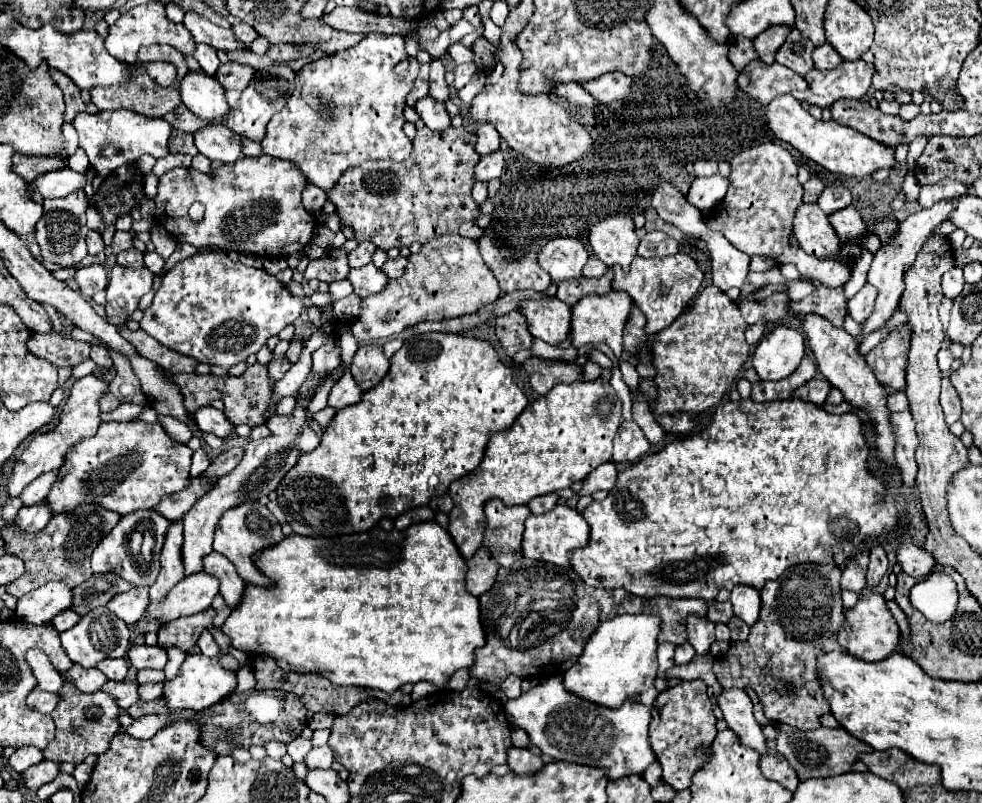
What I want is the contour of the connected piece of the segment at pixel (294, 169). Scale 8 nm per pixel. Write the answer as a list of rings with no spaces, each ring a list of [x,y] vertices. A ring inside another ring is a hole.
[[[262,154],[258,158],[238,158],[234,164],[222,164],[214,170],[212,176],[202,174],[194,168],[172,168],[158,180],[158,194],[154,198],[154,222],[162,224],[178,242],[192,244],[196,248],[202,246],[220,246],[224,250],[254,254],[254,256],[276,256],[286,258],[288,254],[302,252],[306,244],[312,242],[316,230],[316,218],[306,212],[302,206],[302,192],[308,186],[302,170],[292,162],[282,158],[270,158]],[[192,202],[202,202],[206,206],[206,214],[200,222],[190,220],[188,208]]]

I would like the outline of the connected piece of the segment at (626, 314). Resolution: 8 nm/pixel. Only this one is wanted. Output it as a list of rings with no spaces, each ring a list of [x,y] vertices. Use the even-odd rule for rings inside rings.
[[[610,292],[610,294],[604,294],[604,296],[596,296],[596,294],[584,296],[572,308],[572,330],[570,330],[572,346],[582,348],[586,344],[604,342],[604,344],[610,346],[610,350],[616,354],[616,358],[620,358],[622,352],[624,352],[624,346],[622,346],[624,326],[630,318],[632,306],[634,306],[634,300],[626,292]]]

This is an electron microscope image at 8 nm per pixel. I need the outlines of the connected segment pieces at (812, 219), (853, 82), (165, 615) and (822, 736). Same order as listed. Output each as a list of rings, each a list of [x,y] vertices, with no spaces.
[[[802,204],[794,218],[794,236],[806,254],[826,258],[842,248],[840,238],[834,234],[828,216],[818,204]]]
[[[844,60],[838,68],[832,70],[812,70],[806,74],[806,82],[820,100],[808,102],[820,108],[828,108],[832,102],[840,98],[862,98],[870,86],[874,76],[874,64],[864,60]]]
[[[204,570],[190,574],[168,592],[164,604],[160,606],[150,604],[148,616],[152,620],[162,618],[164,622],[170,622],[182,616],[198,614],[212,604],[214,596],[218,594],[218,588],[220,588],[218,578],[204,574]]]
[[[820,726],[816,730],[798,732],[798,734],[792,734],[792,736],[778,734],[776,742],[778,742],[778,746],[776,746],[778,752],[784,754],[784,758],[796,770],[796,774],[802,782],[810,780],[810,778],[826,778],[826,776],[846,774],[846,772],[852,770],[852,764],[858,760],[858,754],[872,752],[872,748],[868,744],[854,738],[844,728],[824,728],[824,726]]]

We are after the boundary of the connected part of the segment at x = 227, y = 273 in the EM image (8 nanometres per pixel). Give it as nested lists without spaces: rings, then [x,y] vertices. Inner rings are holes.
[[[198,252],[168,270],[158,292],[154,294],[152,304],[144,310],[140,328],[170,350],[192,356],[198,362],[230,368],[246,360],[250,354],[256,354],[272,334],[278,334],[286,324],[292,324],[300,316],[302,308],[302,300],[292,296],[286,286],[266,270],[248,268],[242,262],[234,262],[220,252]]]

